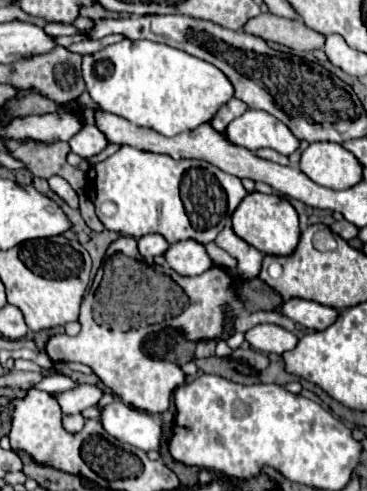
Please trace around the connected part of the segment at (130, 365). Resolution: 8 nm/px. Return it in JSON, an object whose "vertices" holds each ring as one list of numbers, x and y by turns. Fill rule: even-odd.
{"vertices":[[86,296,82,301,82,309,80,309,80,333,76,337,68,337,68,335,52,335,46,343,46,353,48,357,54,361,54,363,66,363,66,361,76,361,76,363,84,363,88,365,98,377,100,381,112,389,112,393,122,399,124,403,128,403,130,407,136,407,140,411,146,411,146,413,162,413,170,407,172,403,172,393,176,387,180,387,184,383,184,373,180,371,180,367,176,363,170,363,170,361,160,361,160,359,152,359,148,355,142,353,142,341,144,337,138,333,138,331,112,331,108,327,102,327,98,325,94,319,90,319,90,309,93,308,93,301,90,301,90,297]]}

